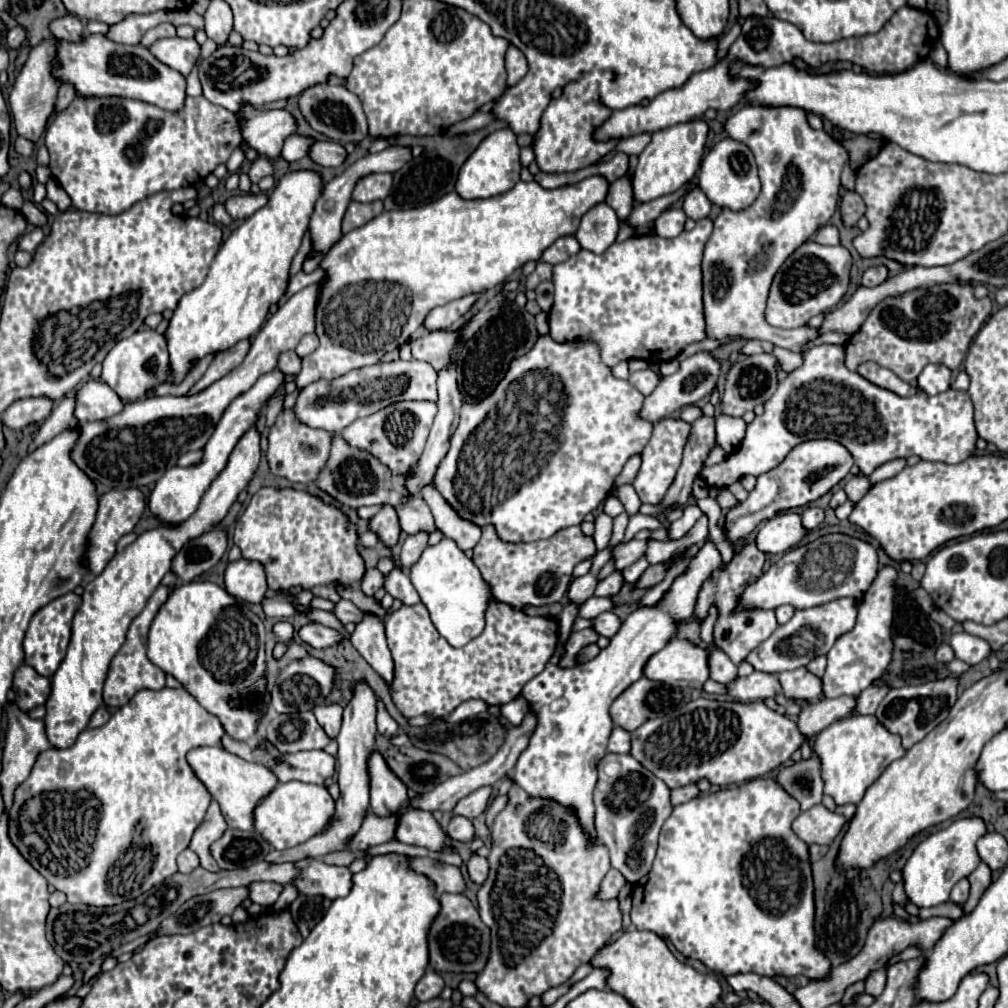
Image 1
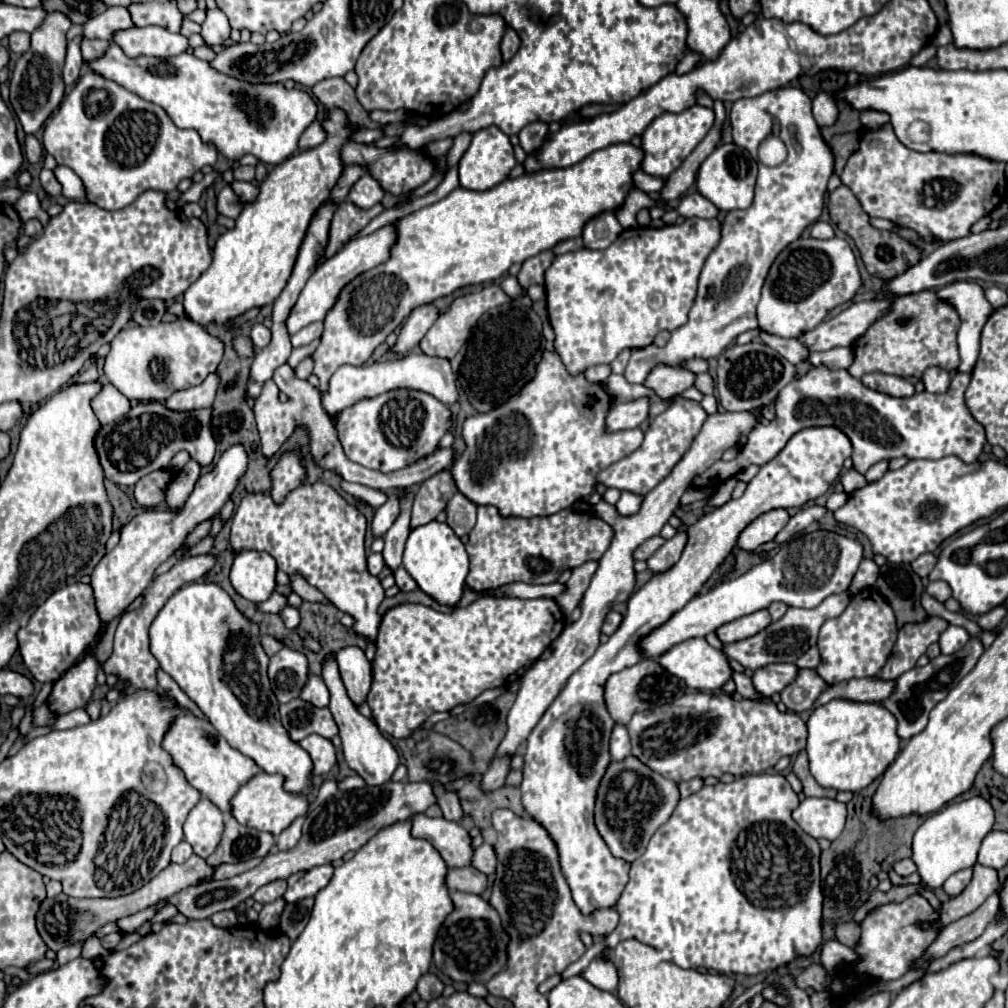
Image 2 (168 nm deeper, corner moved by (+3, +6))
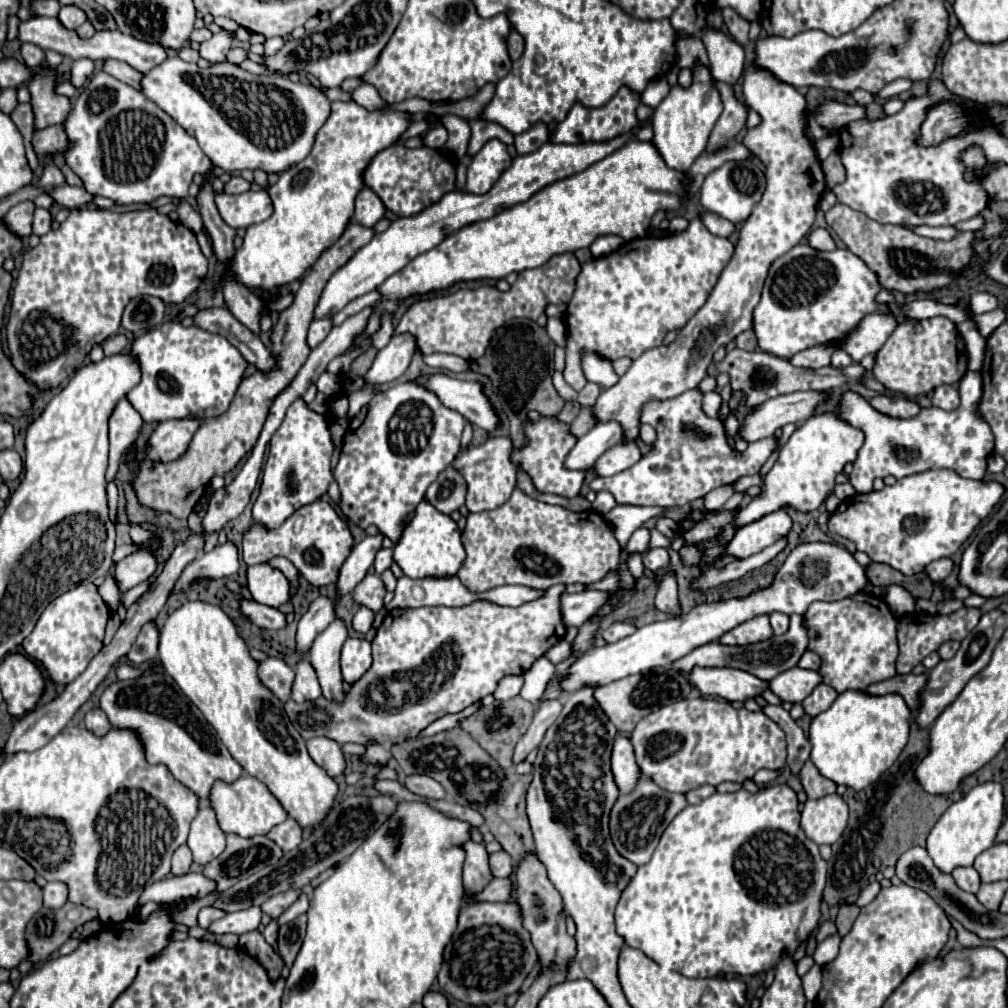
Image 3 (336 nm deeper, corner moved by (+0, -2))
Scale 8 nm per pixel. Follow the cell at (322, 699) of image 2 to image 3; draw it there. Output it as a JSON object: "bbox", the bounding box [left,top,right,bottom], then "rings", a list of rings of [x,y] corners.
{"bbox":[291,658,321,702],"rings":[[[301,658],[295,666],[295,680],[291,686],[291,698],[295,702],[305,702],[305,700],[315,700],[321,696],[321,688],[315,676],[315,670],[307,658]]]}

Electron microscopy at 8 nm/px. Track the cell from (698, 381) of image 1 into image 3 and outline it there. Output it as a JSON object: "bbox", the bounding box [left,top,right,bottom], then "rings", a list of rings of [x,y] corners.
{"bbox":[563,422,623,470],"rings":[[[615,422],[595,424],[585,436],[577,440],[577,444],[565,456],[563,466],[567,470],[591,470],[597,458],[611,446],[619,444],[621,438],[623,438],[623,432],[619,424]]]}

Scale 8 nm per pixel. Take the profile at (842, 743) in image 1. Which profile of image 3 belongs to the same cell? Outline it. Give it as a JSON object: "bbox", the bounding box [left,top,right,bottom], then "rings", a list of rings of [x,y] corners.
{"bbox":[809,690,911,790],"rings":[[[847,690],[825,712],[813,718],[809,730],[811,762],[835,784],[845,784],[853,790],[865,788],[897,760],[909,740],[909,726],[911,710],[903,696],[873,696],[863,690]]]}

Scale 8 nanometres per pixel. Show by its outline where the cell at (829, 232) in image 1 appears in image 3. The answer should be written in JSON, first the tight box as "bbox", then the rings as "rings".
{"bbox":[809,228,835,250],"rings":[[[815,228],[809,234],[809,246],[815,250],[835,250],[835,242],[825,228]]]}

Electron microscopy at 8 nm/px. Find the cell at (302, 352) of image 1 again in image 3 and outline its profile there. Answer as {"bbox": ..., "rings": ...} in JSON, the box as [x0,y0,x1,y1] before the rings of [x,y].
{"bbox":[307,316,333,348],"rings":[[[331,316],[313,320],[311,326],[309,326],[309,336],[307,336],[307,344],[309,344],[309,348],[319,346],[319,344],[325,340],[325,336],[331,332],[331,328],[333,328],[333,320],[331,320]]]}

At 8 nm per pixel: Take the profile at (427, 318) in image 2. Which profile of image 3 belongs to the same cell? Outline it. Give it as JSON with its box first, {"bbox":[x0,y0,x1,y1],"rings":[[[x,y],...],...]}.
{"bbox":[363,334,415,384],"rings":[[[411,334],[393,336],[391,342],[377,352],[363,380],[367,384],[385,384],[397,380],[407,370],[413,352],[415,352],[415,338]]]}

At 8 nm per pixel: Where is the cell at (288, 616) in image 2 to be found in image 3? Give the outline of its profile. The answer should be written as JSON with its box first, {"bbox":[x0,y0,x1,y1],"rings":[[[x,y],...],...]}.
{"bbox":[241,600,285,630],"rings":[[[241,600],[241,614],[245,618],[249,618],[253,624],[257,624],[259,628],[271,628],[271,630],[279,630],[285,626],[285,614],[281,614],[277,608],[259,604],[255,600]]]}

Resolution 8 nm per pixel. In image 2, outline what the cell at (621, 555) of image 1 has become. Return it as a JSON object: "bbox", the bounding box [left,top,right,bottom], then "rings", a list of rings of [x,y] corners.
{"bbox":[634,536,664,560],"rings":[[[660,536],[648,538],[644,544],[640,544],[640,546],[634,550],[634,560],[648,560],[662,544],[664,544],[664,538],[660,538]]]}

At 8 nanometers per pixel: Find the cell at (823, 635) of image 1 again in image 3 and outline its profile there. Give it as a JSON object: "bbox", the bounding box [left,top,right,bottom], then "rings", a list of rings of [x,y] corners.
{"bbox":[673,614,807,680],"rings":[[[791,614],[791,626],[783,636],[773,636],[771,640],[749,644],[749,646],[723,646],[719,642],[709,642],[709,644],[703,644],[699,648],[691,650],[687,656],[679,658],[677,662],[673,662],[673,670],[677,670],[679,674],[689,674],[697,666],[699,668],[727,666],[727,668],[739,668],[739,670],[751,672],[751,674],[759,676],[761,680],[773,680],[777,674],[797,666],[797,662],[805,650],[807,650],[807,630],[803,628],[803,616]]]}

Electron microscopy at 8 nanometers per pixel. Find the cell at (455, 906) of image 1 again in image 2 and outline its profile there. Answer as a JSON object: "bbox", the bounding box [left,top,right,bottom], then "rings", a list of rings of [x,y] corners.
{"bbox":[434,890,508,984],"rings":[[[452,890],[450,898],[454,902],[454,910],[446,916],[438,930],[434,942],[434,964],[452,980],[486,984],[506,964],[504,944],[508,944],[508,936],[504,936],[504,930],[500,928],[496,910],[480,896]]]}

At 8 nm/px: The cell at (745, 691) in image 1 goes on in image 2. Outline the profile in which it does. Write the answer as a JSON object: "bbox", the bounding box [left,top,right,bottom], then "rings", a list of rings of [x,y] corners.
{"bbox":[752,664,796,696],"rings":[[[768,664],[764,668],[754,670],[752,686],[764,696],[772,696],[776,692],[782,692],[782,688],[794,680],[796,672],[796,664]]]}

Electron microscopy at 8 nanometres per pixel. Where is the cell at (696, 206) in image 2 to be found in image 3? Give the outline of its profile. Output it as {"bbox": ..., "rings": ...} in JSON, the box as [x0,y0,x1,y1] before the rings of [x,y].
{"bbox":[701,212,735,238],"rings":[[[705,212],[701,220],[703,220],[703,224],[709,228],[709,232],[715,234],[715,236],[729,238],[729,236],[735,232],[735,224],[729,222],[729,220],[725,220],[725,218],[721,218],[721,216],[717,216],[717,214]]]}

